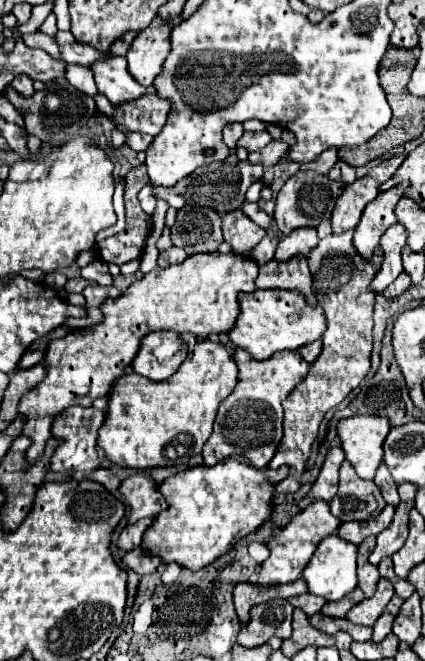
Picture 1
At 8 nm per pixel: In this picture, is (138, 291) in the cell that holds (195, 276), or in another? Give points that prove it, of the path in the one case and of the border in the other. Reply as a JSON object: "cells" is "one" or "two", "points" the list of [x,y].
{"cells":"one","points":[[171,289]]}

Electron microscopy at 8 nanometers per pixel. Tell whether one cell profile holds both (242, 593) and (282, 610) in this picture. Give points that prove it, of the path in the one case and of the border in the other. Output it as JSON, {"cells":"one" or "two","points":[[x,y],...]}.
{"cells":"two","points":[[243,626],[249,623],[251,608],[254,608],[256,605],[268,602],[269,600],[278,597],[288,600]]}

